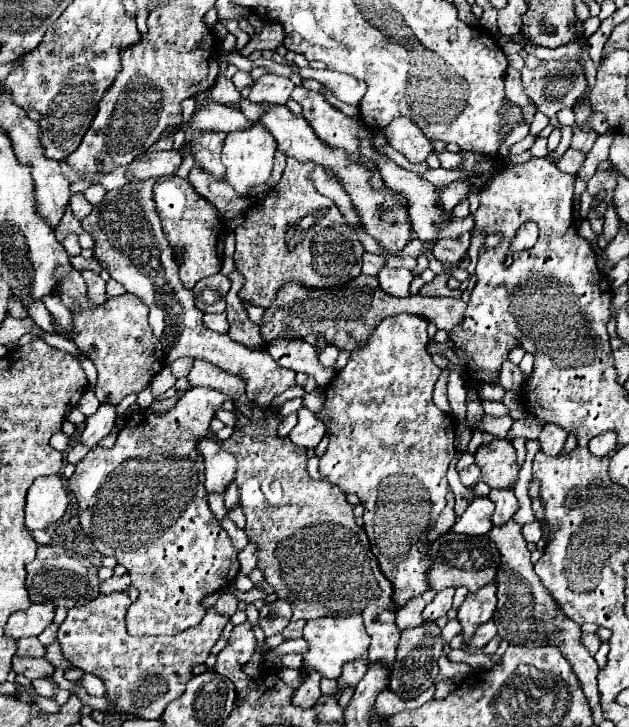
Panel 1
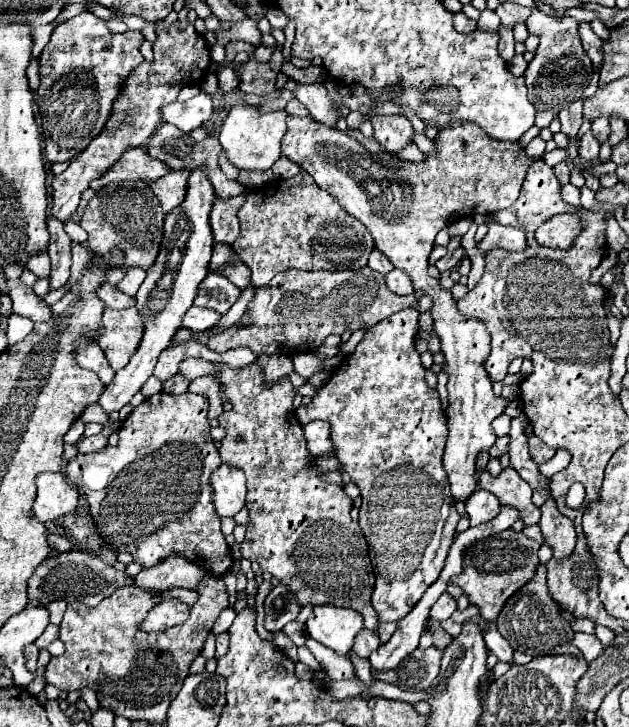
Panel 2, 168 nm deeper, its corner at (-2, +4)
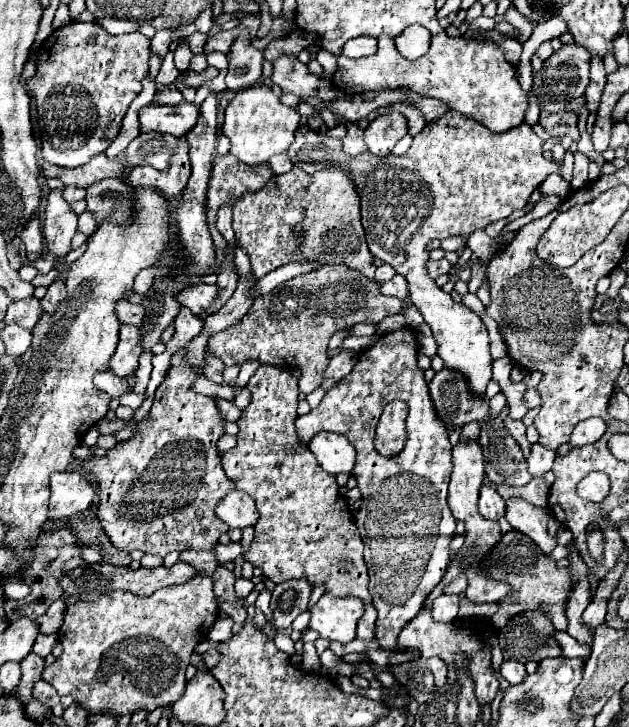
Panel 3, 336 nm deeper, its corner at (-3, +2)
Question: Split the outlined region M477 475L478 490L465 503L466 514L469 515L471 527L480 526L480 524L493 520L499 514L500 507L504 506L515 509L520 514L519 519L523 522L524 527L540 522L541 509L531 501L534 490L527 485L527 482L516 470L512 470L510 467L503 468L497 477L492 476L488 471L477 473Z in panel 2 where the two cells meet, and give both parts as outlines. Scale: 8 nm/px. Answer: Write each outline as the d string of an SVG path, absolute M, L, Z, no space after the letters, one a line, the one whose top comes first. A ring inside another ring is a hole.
M503 468L497 477L488 471L477 473L478 489L487 490L499 499L500 507L507 506L519 513L519 519L524 527L538 524L541 519L541 509L534 505L531 496L534 490L523 480L516 470Z
M476 490L465 504L471 527L480 526L480 524L493 520L500 511L499 499L487 490Z

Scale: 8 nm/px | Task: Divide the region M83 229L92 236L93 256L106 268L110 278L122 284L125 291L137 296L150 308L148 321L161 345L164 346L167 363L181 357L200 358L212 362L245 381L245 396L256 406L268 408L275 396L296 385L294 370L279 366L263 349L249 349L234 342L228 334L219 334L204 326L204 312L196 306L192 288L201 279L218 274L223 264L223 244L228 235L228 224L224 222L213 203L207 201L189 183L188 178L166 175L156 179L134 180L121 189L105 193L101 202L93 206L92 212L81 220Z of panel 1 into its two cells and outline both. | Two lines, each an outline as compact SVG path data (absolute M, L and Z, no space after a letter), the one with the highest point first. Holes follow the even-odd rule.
M166 175L156 178L153 186L154 206L160 218L165 238L169 241L178 274L186 289L192 289L201 279L218 274L223 264L223 244L228 235L224 222L213 203L207 201L189 183L188 178Z
M133 179L130 184L123 186L121 189L108 191L105 193L103 200L93 206L92 212L81 220L83 229L92 236L94 241L94 246L92 246L93 256L101 263L103 269L107 269L112 280L122 284L126 292L134 294L143 304L150 308L148 315L149 325L158 340L160 340L161 345L164 346L167 363L177 361L181 357L205 359L216 364L222 370L243 379L245 381L245 396L249 402L262 408L270 407L271 401L275 396L296 385L296 372L279 366L271 358L266 347L263 347L263 349L246 348L243 344L234 342L228 334L219 334L213 330L208 330L208 327L204 326L204 312L201 312L199 307L196 306L192 289L186 289L181 283L178 264L174 261L169 241L163 233L161 221L158 218L153 200L152 190L155 181L156 179Z

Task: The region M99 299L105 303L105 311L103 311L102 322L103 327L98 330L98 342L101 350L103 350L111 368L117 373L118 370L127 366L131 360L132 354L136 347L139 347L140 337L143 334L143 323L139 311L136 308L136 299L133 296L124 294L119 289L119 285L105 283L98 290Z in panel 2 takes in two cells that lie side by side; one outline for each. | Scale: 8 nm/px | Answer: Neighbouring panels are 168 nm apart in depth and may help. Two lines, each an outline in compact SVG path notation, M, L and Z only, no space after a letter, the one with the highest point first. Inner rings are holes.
M105 283L98 290L99 299L105 303L106 308L113 310L123 310L131 306L136 306L136 299L133 296L124 294L119 289L119 285Z
M131 306L123 310L113 310L106 308L102 316L103 327L98 330L98 342L103 350L111 368L117 373L118 370L127 366L131 360L136 347L139 347L140 337L143 334L143 323L136 306Z

